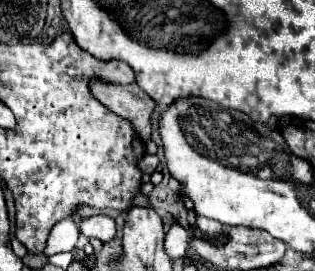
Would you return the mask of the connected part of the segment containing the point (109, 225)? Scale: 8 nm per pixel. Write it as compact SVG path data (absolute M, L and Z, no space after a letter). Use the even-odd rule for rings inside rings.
M98 214L98 216L90 216L90 218L80 218L80 234L88 236L88 238L98 238L102 242L108 242L116 236L116 224L110 216Z

